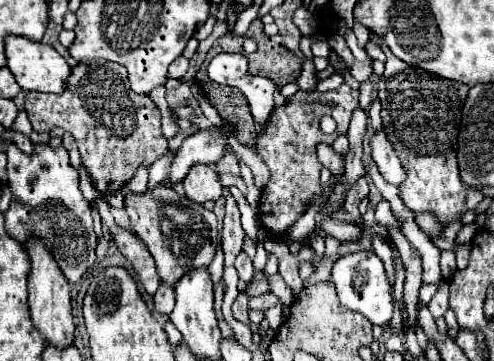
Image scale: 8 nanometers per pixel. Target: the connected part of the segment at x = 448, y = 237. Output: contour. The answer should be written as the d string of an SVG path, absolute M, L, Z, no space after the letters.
M456 221L448 225L439 237L430 239L434 243L434 245L441 251L453 250L454 241L461 227L462 227L461 221Z

